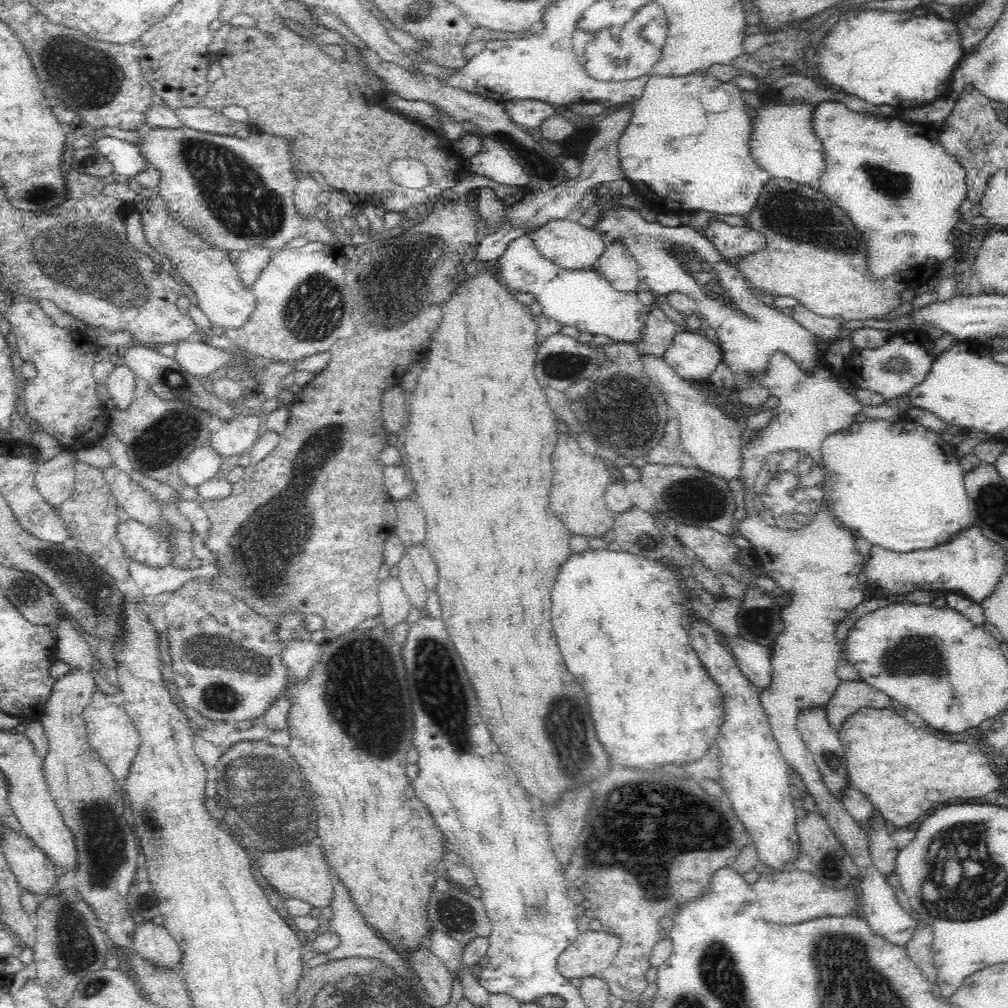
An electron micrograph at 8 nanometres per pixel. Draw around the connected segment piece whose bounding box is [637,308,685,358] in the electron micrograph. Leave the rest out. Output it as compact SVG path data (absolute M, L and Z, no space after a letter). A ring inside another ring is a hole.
M660 308L650 310L642 342L637 346L639 356L653 354L658 358L663 358L667 348L672 345L674 336L678 334L679 330L682 331L684 329L683 326L678 326L668 319Z

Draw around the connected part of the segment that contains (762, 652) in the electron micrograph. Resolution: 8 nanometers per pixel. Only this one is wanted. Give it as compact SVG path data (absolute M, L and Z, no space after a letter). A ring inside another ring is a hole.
M724 633L719 638L726 644L742 674L759 689L765 689L771 683L771 647L748 642L742 637L732 637Z

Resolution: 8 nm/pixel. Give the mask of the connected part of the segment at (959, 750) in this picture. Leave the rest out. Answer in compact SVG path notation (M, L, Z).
M864 707L851 714L839 732L847 759L849 786L857 788L888 823L907 827L926 810L950 798L978 798L1000 788L978 748L938 740L889 709Z

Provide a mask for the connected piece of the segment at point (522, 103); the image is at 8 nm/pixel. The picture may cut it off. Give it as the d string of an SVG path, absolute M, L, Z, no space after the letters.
M510 100L503 103L508 116L521 128L537 132L540 124L558 113L558 108L542 102L530 100Z

